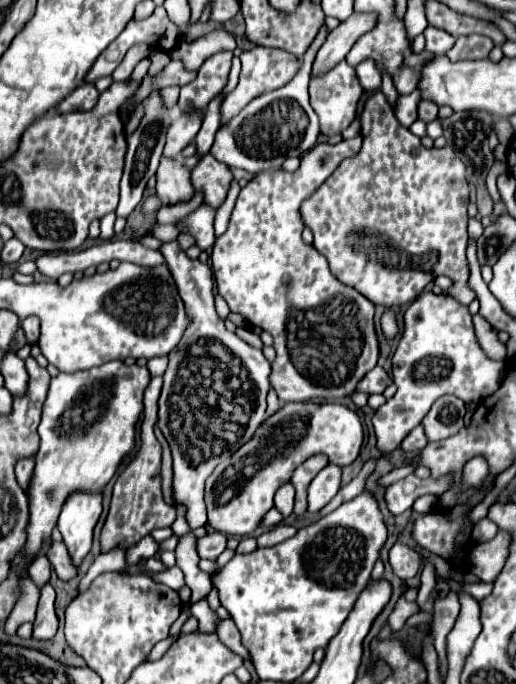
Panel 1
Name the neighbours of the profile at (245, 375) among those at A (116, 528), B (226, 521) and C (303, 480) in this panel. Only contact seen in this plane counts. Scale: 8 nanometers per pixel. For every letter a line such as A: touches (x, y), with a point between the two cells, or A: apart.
A: touches (158, 400)
B: touches (221, 462)
C: apart

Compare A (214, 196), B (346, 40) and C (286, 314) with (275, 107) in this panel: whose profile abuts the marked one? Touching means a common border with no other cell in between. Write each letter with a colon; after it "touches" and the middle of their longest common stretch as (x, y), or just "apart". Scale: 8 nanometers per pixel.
A: touches (218, 160)
B: touches (316, 53)
C: touches (268, 170)

